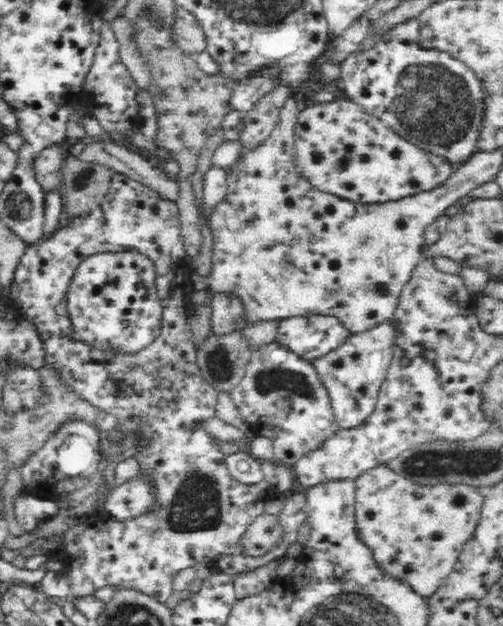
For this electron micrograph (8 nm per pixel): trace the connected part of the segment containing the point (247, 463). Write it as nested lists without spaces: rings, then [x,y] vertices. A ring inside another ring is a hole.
[[[248,448],[238,453],[223,454],[223,462],[232,479],[242,484],[258,484],[263,480],[261,462],[254,458]]]

